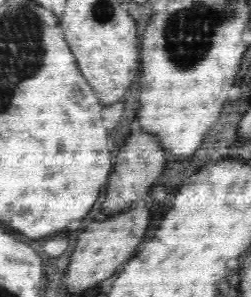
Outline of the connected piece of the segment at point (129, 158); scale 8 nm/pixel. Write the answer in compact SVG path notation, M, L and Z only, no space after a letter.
M137 132L137 135L131 135L125 139L125 145L118 151L115 159L115 167L109 175L109 185L107 185L107 195L103 203L103 213L107 215L117 215L129 209L129 205L137 199L148 198L154 195L156 182L167 162L166 151L160 146L160 139L156 138L152 132Z

